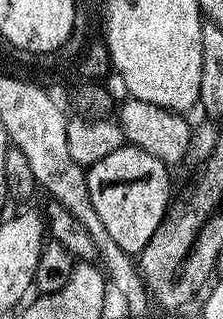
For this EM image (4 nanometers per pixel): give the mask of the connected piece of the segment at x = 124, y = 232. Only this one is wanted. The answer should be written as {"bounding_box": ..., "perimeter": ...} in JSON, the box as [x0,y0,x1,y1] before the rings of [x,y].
{"bounding_box":[87,144,173,255],"perimeter":[[[124,144],[117,152],[109,152],[105,160],[97,160],[87,170],[89,200],[93,200],[93,208],[97,208],[97,216],[101,216],[101,224],[105,224],[109,236],[113,236],[126,254],[139,255],[167,217],[173,202],[171,178],[167,173],[167,163],[130,144]]]}

